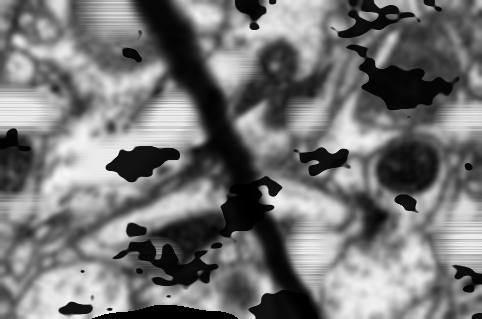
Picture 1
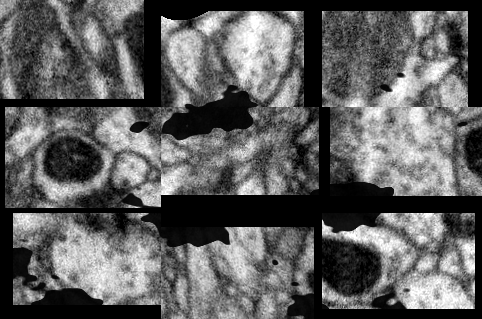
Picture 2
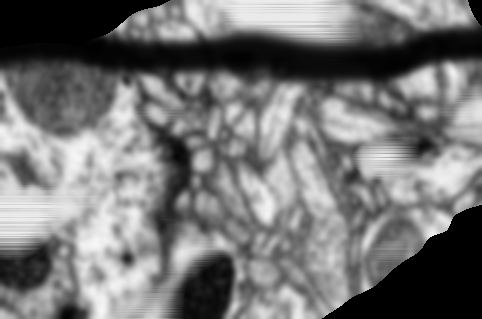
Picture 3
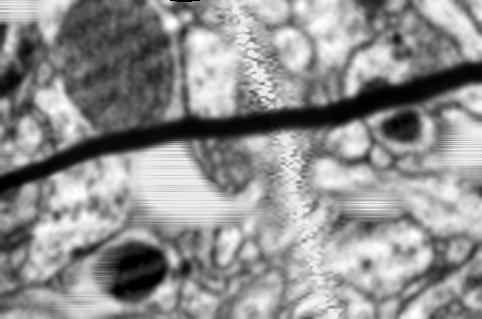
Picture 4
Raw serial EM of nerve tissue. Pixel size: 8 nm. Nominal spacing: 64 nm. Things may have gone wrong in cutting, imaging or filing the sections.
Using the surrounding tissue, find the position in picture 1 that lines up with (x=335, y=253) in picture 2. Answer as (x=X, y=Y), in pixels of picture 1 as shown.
(x=195, y=227)

